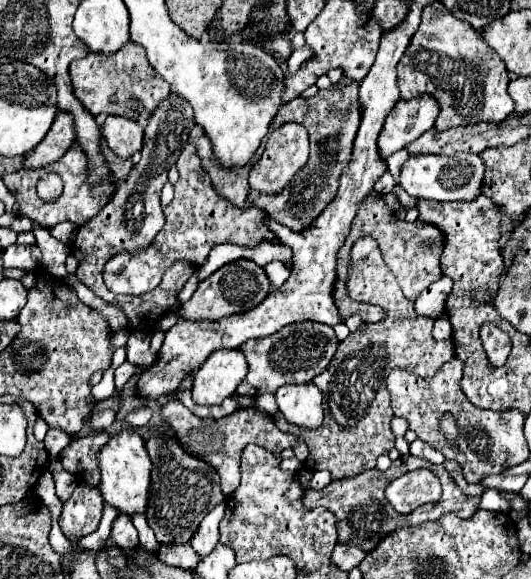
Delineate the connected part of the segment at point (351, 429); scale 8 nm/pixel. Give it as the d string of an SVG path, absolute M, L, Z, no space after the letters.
M369 236L359 238L351 248L347 292L355 301L383 306L385 318L375 324L363 324L357 332L351 332L343 342L339 342L329 366L313 378L313 384L323 392L325 402L325 420L321 428L297 428L279 412L275 414L275 424L281 432L289 432L305 440L309 448L305 466L311 472L329 470L333 480L375 468L377 456L387 454L395 446L395 438L389 428L393 410L385 386L389 372L393 368L401 368L405 372L429 378L443 362L455 356L453 342L435 340L431 336L435 320L415 312L413 302L401 294L395 276L387 270L377 242Z

